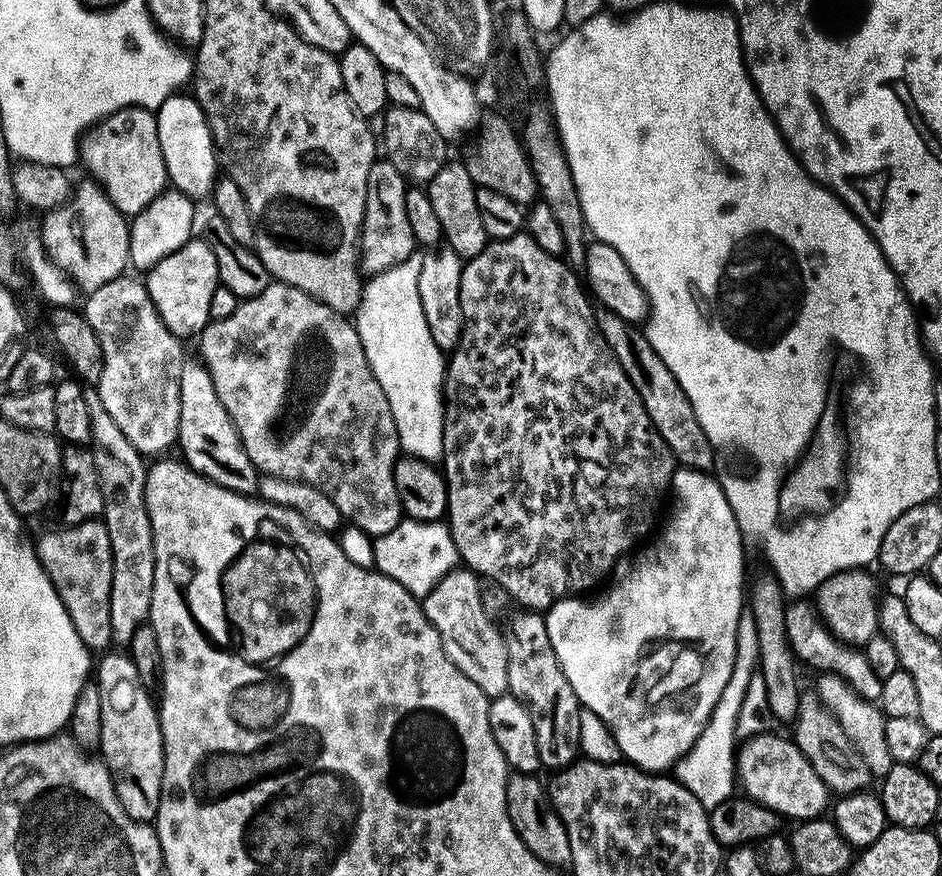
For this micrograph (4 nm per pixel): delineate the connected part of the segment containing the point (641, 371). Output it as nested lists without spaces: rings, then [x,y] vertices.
[[[600,306],[595,309],[596,325],[606,338],[614,358],[618,358],[618,366],[630,378],[634,390],[638,390],[638,398],[642,398],[642,406],[646,406],[646,414],[650,414],[650,422],[654,430],[664,440],[664,447],[670,450],[677,465],[681,468],[711,473],[716,466],[716,449],[710,438],[706,438],[706,430],[702,430],[702,422],[698,422],[698,414],[694,414],[694,406],[690,406],[690,398],[686,398],[686,390],[678,386],[678,378],[670,374],[670,366],[658,358],[654,346],[650,346],[643,327],[626,322],[614,310]]]

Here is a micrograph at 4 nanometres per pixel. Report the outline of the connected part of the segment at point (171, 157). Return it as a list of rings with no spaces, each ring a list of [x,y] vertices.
[[[184,94],[168,96],[166,102],[162,102],[162,106],[155,109],[158,146],[162,146],[162,158],[166,162],[171,187],[196,202],[199,201],[199,196],[208,198],[212,195],[212,187],[218,179],[218,157],[212,144],[208,117],[200,108],[199,102],[191,95],[180,95]]]

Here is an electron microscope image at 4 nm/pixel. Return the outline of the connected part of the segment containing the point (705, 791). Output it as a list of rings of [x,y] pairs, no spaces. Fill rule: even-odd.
[[[741,611],[736,635],[736,657],[734,670],[730,670],[730,682],[726,682],[726,690],[722,690],[722,698],[718,698],[718,706],[710,714],[708,724],[702,730],[698,742],[674,766],[674,778],[706,809],[726,802],[737,791],[736,754],[738,737],[736,723],[738,710],[742,710],[742,698],[746,695],[746,686],[750,686],[750,678],[758,672],[758,630],[754,626],[751,612]]]

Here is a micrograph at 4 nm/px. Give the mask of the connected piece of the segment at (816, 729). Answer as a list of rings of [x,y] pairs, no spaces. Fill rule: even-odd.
[[[801,695],[800,709],[791,728],[791,739],[798,746],[800,753],[808,759],[810,766],[814,766],[814,774],[822,778],[829,793],[849,796],[855,792],[865,791],[871,785],[868,783],[873,783],[874,777],[870,766],[866,766],[854,742],[846,738],[842,726],[838,726],[836,719],[824,709],[822,702],[817,700],[815,695]]]

